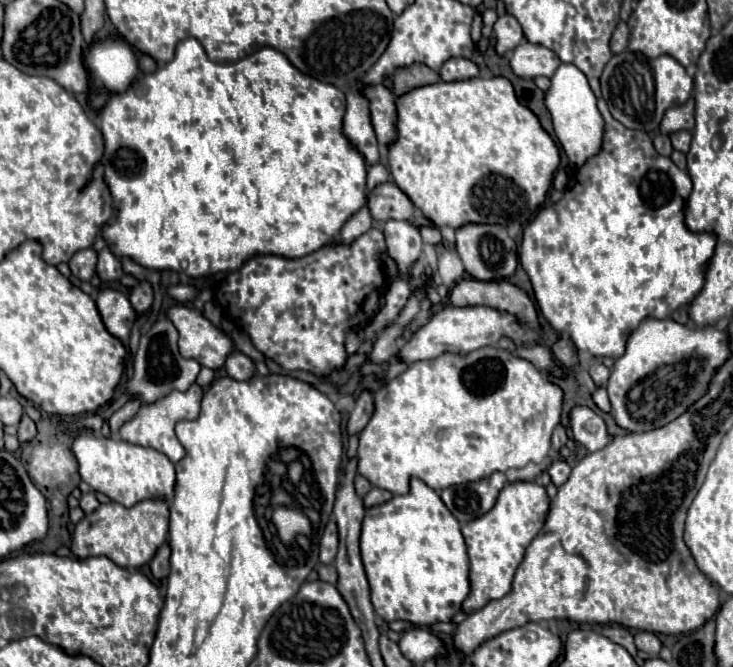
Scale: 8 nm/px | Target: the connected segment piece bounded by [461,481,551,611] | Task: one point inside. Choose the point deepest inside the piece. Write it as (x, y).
(496, 542)

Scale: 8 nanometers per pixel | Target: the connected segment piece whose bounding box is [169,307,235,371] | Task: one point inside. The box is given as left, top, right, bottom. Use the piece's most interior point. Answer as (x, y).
(199, 339)

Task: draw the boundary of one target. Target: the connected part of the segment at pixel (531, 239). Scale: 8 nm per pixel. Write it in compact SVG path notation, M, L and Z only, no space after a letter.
M602 97L597 107L605 119L601 153L577 169L559 201L559 213L557 203L543 207L535 221L525 227L519 257L533 283L537 305L551 327L559 333L569 333L579 351L593 357L619 359L625 353L627 337L643 319L665 319L697 297L717 239L711 231L693 233L685 225L685 203L691 193L689 173L679 169L669 157L659 155L645 131L627 129L615 121Z

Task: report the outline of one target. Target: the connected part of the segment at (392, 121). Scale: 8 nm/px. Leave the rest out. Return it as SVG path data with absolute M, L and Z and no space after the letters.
M385 85L367 87L365 95L371 101L371 121L381 147L389 147L397 141L397 107L395 97Z

